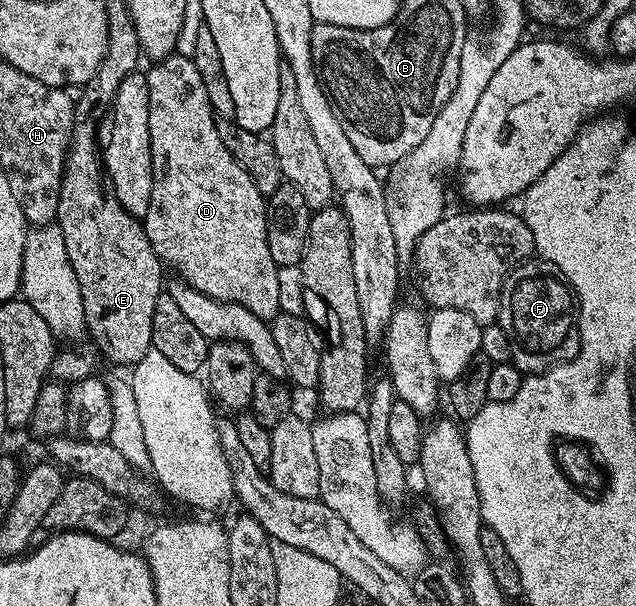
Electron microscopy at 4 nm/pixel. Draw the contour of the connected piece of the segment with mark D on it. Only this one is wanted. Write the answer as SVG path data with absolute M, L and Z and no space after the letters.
M171 54L149 66L151 67L150 72L145 73L145 78L148 82L148 138L152 142L152 170L154 173L152 174L152 198L148 202L148 214L142 220L142 228L146 231L148 242L152 242L152 250L163 265L169 271L171 268L174 271L173 275L182 279L189 288L200 290L200 294L204 294L208 298L236 302L247 310L252 310L252 314L256 314L256 318L269 322L280 312L280 278L278 277L279 266L276 262L272 262L272 254L268 252L267 197L262 196L260 190L256 190L256 182L252 182L248 170L244 170L244 166L240 166L240 162L236 162L236 158L230 153L228 146L224 146L224 142L220 142L216 113L214 107L208 102L208 90L204 90L204 78L200 74L200 70L196 70L193 59L188 56Z

